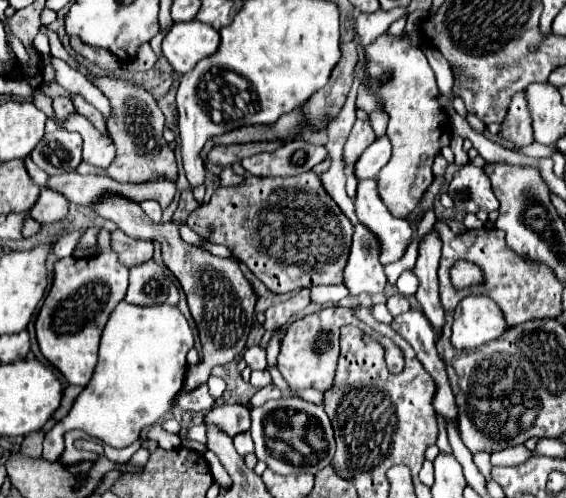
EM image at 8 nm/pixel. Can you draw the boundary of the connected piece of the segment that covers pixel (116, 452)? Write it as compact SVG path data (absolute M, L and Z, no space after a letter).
M135 441L133 445L129 447L123 447L123 449L115 449L115 447L109 447L105 445L105 457L113 463L127 463L131 459L131 455L141 447L141 441Z

